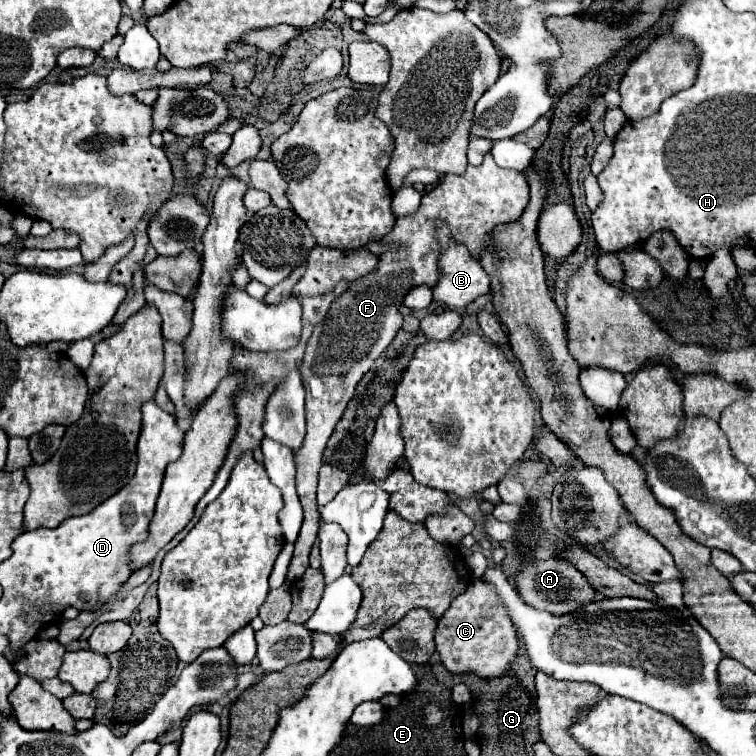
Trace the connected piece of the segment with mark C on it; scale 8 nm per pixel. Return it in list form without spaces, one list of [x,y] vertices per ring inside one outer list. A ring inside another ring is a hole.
[[[473,579],[469,589],[453,599],[449,611],[439,619],[435,645],[449,673],[475,673],[479,677],[501,677],[513,665],[519,641],[501,601],[493,593],[493,585]]]

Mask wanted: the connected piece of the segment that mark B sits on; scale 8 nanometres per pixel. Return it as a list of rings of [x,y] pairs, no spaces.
[[[439,221],[437,223],[439,231],[437,231],[437,239],[443,247],[441,251],[441,261],[439,261],[439,269],[441,269],[441,279],[437,281],[437,285],[433,287],[433,297],[435,301],[443,303],[449,309],[465,309],[471,301],[475,301],[479,295],[489,293],[489,275],[485,273],[485,269],[481,267],[479,261],[475,261],[469,251],[465,249],[465,245],[457,245],[451,237],[449,237],[449,229]]]

